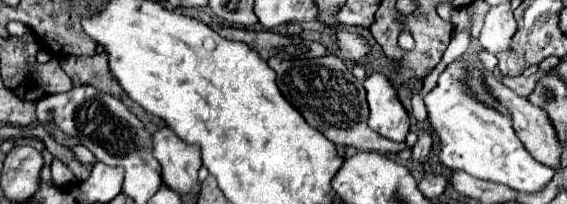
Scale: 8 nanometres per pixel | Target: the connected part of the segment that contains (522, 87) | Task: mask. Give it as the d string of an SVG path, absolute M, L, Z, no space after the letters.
M536 71L536 73L530 75L530 77L524 77L524 75L518 75L518 77L502 77L502 83L504 83L506 87L510 87L512 91L516 91L520 97L528 97L528 95L534 91L536 83L538 83L544 75L546 75L546 71Z

